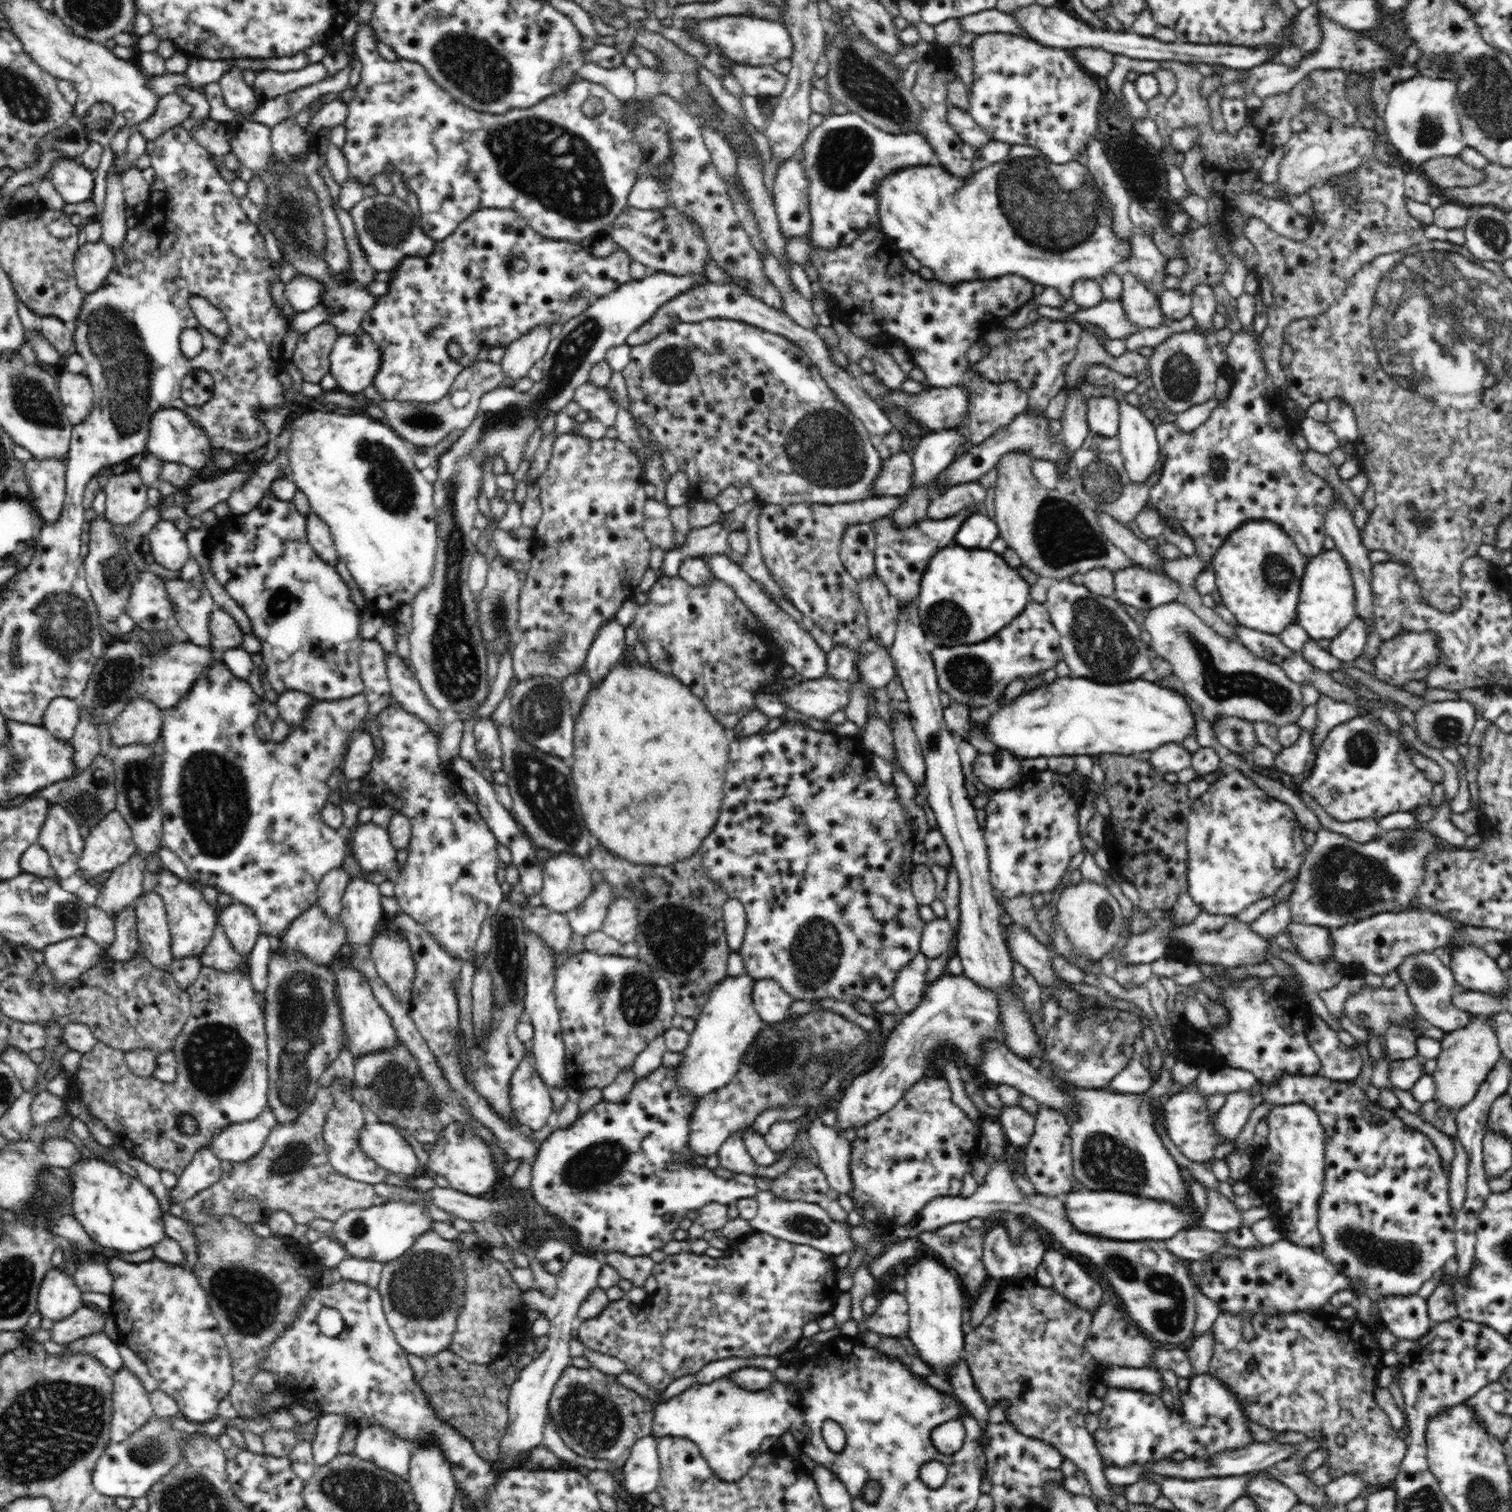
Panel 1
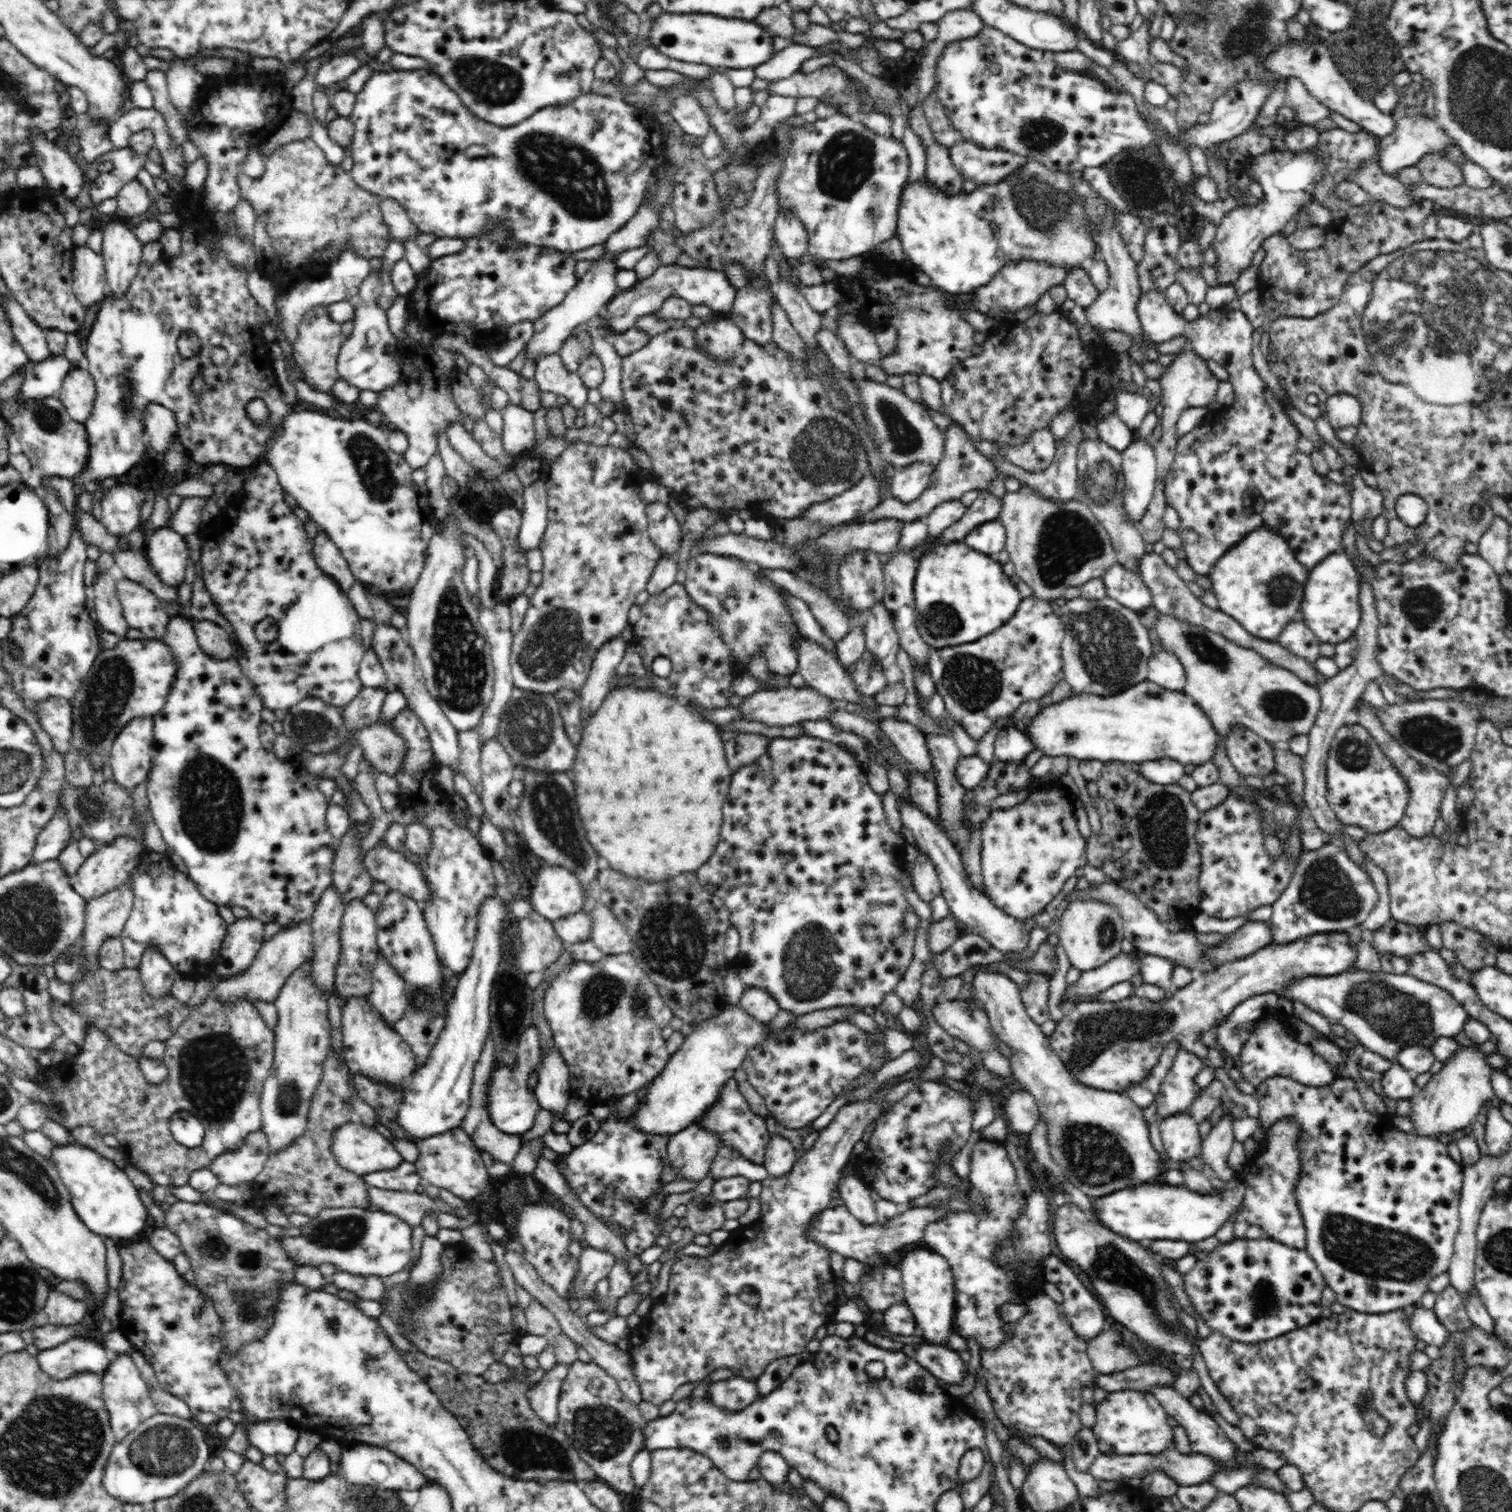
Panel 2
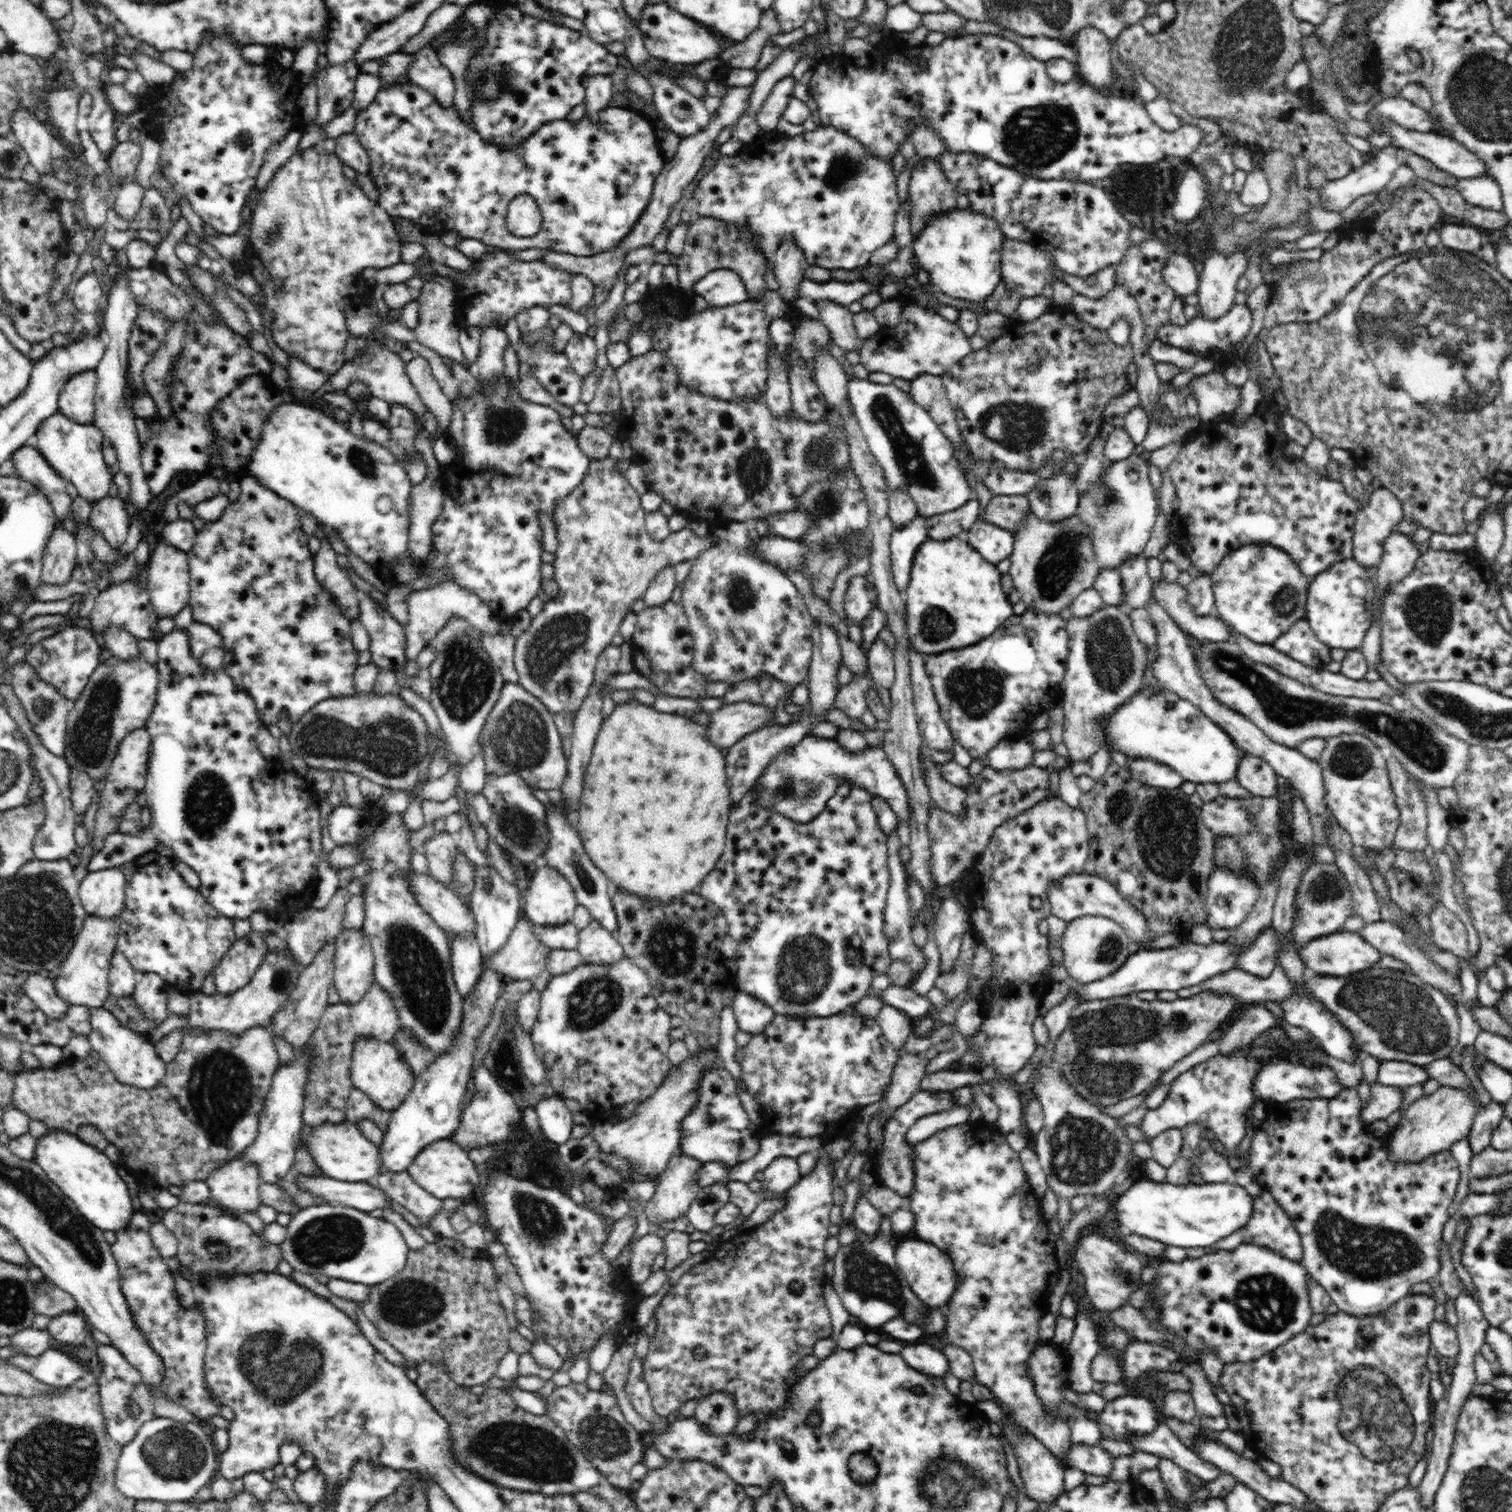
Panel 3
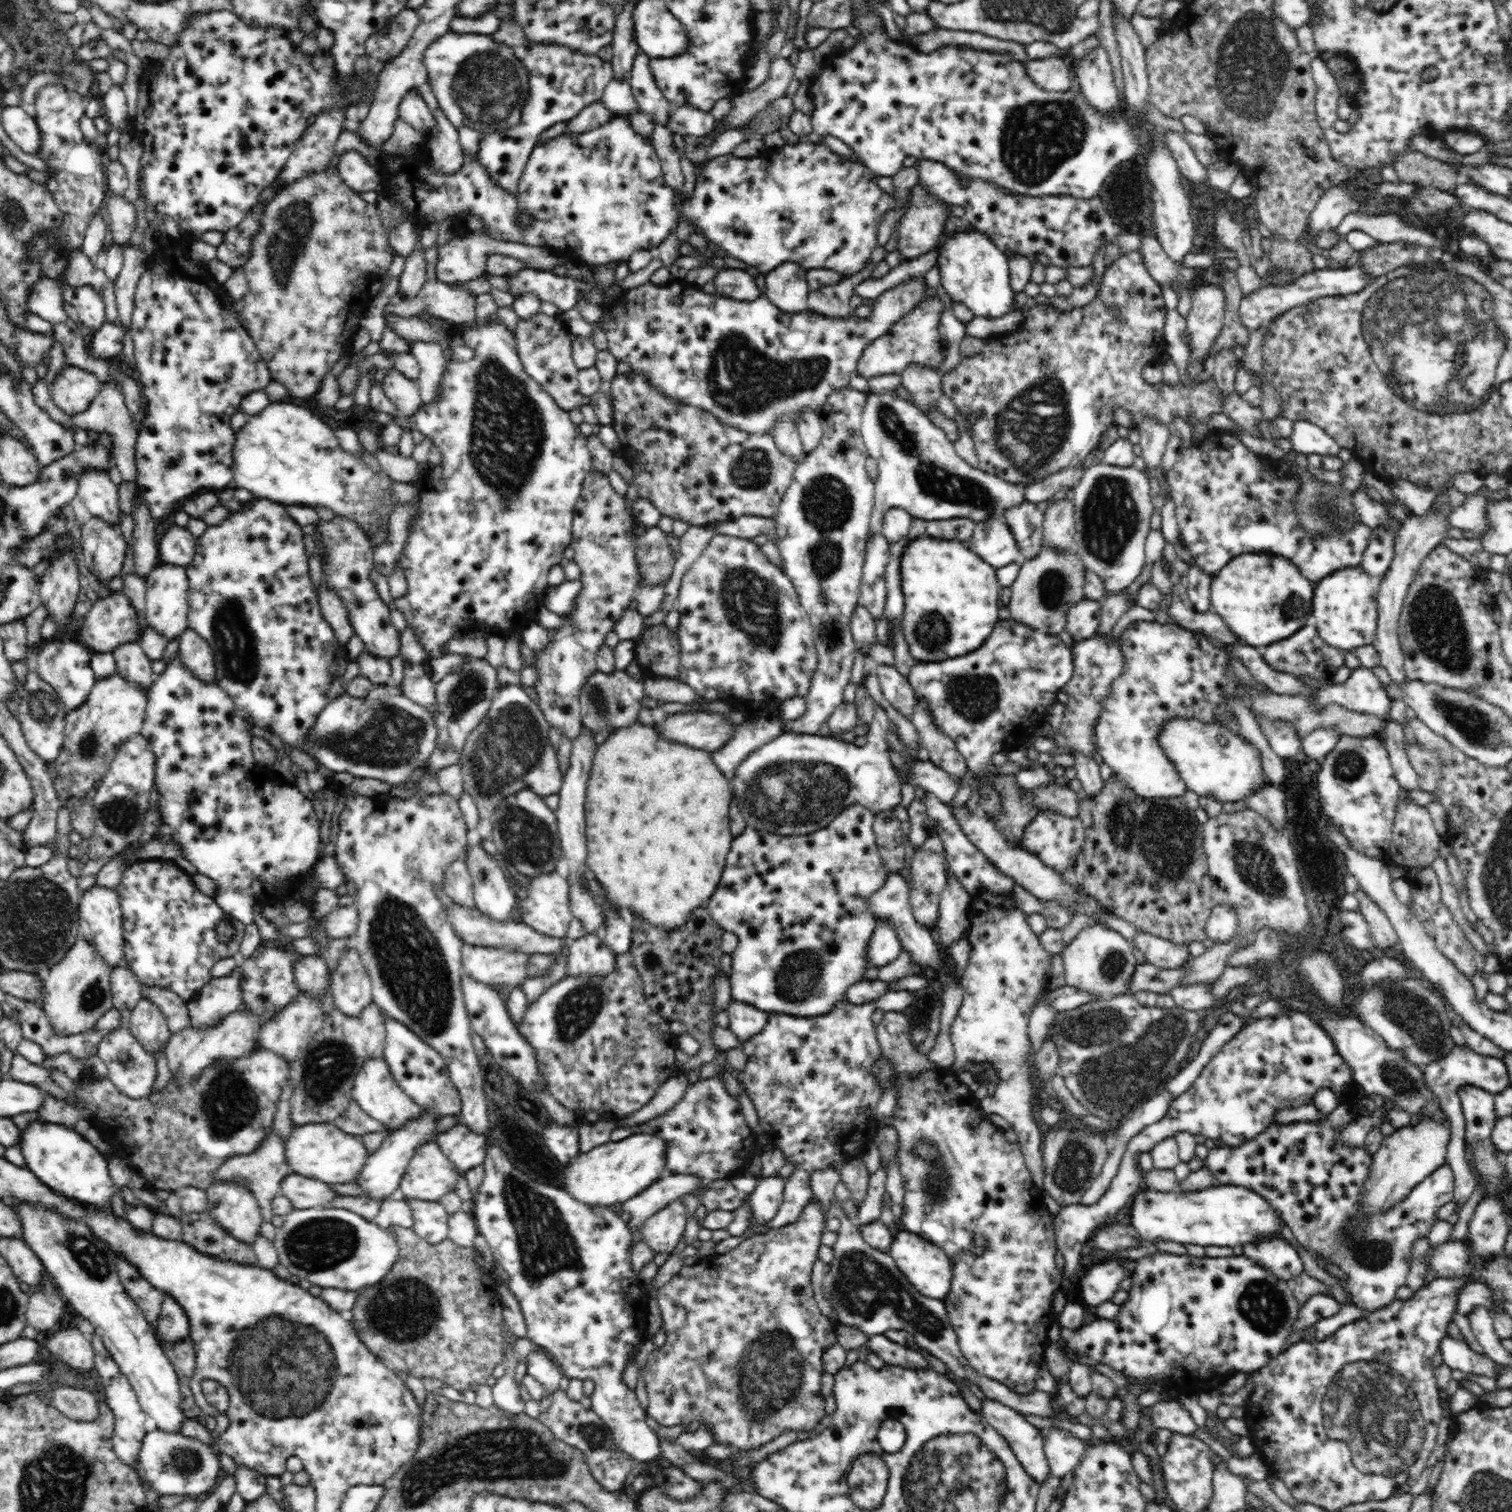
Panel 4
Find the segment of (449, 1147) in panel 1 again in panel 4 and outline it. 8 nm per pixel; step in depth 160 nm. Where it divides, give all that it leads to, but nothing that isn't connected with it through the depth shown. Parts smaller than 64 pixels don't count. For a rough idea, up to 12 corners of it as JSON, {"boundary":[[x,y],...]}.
{"boundary":[[437,1142],[412,1155],[397,1195],[436,1202],[459,1176]]}

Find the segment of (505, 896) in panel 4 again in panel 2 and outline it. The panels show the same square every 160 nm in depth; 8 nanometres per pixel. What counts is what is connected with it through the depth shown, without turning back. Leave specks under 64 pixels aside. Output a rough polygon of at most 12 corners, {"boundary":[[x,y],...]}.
{"boundary":[[500,895],[478,909],[446,1028],[403,1089],[412,1139],[461,1128],[491,1032]]}

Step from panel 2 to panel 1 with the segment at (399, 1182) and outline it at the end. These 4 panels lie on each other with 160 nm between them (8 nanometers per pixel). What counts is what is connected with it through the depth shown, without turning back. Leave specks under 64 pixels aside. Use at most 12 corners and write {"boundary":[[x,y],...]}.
{"boundary":[[352,1081],[330,1086],[334,1108],[323,1140],[336,1172],[366,1184],[390,1171],[358,1147],[364,1107],[350,1097]]}

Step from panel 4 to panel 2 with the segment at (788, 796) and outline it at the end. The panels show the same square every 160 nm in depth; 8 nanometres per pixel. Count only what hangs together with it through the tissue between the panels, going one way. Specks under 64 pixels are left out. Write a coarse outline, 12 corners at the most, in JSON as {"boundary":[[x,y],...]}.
{"boundary":[[910,801],[903,826],[930,857],[941,895],[968,933],[1026,950],[1035,916],[1018,920],[970,883],[944,828]]}

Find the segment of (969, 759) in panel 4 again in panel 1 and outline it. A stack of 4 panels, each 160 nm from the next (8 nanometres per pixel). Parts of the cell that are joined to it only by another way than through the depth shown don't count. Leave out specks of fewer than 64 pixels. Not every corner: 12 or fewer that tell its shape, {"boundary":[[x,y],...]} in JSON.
{"boundary":[[1044,604],[998,636],[936,647],[938,684],[973,715],[1063,660]]}

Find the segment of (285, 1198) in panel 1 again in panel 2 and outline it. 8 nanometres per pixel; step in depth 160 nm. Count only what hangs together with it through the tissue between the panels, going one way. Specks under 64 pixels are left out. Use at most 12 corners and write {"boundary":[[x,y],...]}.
{"boundary":[[330,1051],[307,1130],[272,1153],[248,1205],[368,1208],[364,1179],[332,1157],[355,1122],[349,1068]]}

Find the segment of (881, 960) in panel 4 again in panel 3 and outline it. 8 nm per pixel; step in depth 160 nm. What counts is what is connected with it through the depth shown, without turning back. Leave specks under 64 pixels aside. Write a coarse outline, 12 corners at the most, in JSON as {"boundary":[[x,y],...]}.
{"boundary":[[896,830],[887,837],[890,871],[884,936],[893,960],[918,974],[926,964],[913,943],[907,877]]}

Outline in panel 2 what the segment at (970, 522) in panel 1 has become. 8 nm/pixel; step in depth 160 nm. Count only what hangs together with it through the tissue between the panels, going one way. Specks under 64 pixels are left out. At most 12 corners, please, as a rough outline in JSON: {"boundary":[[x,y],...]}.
{"boundary":[[1000,521],[974,528],[964,539],[982,554],[1005,550],[1006,530]]}

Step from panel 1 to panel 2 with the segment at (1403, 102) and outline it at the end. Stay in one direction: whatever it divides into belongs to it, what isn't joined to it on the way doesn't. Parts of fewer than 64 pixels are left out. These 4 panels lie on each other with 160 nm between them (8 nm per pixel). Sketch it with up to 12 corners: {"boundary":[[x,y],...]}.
{"boundary":[[1422,107],[1394,113],[1377,165],[1393,176],[1456,145]]}

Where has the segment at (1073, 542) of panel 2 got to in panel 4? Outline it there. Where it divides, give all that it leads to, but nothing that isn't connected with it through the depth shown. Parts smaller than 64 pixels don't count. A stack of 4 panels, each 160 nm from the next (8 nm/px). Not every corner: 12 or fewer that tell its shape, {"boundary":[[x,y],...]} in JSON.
{"boundary":[[1043,544],[1020,560],[1010,614],[1060,634],[1084,599],[1086,567],[1076,552]]}

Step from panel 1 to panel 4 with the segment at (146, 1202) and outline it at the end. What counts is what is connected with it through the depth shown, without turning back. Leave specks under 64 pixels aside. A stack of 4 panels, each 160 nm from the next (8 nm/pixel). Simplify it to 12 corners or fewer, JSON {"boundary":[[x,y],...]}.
{"boundary":[[32,1121],[25,1168],[84,1207],[120,1190],[106,1155],[67,1125]]}

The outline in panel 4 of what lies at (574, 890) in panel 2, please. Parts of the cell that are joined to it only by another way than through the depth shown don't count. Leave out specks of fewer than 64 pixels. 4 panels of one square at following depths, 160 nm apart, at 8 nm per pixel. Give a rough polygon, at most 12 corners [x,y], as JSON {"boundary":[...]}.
{"boundary":[[548,872],[532,878],[521,922],[552,938],[573,916],[569,884]]}

